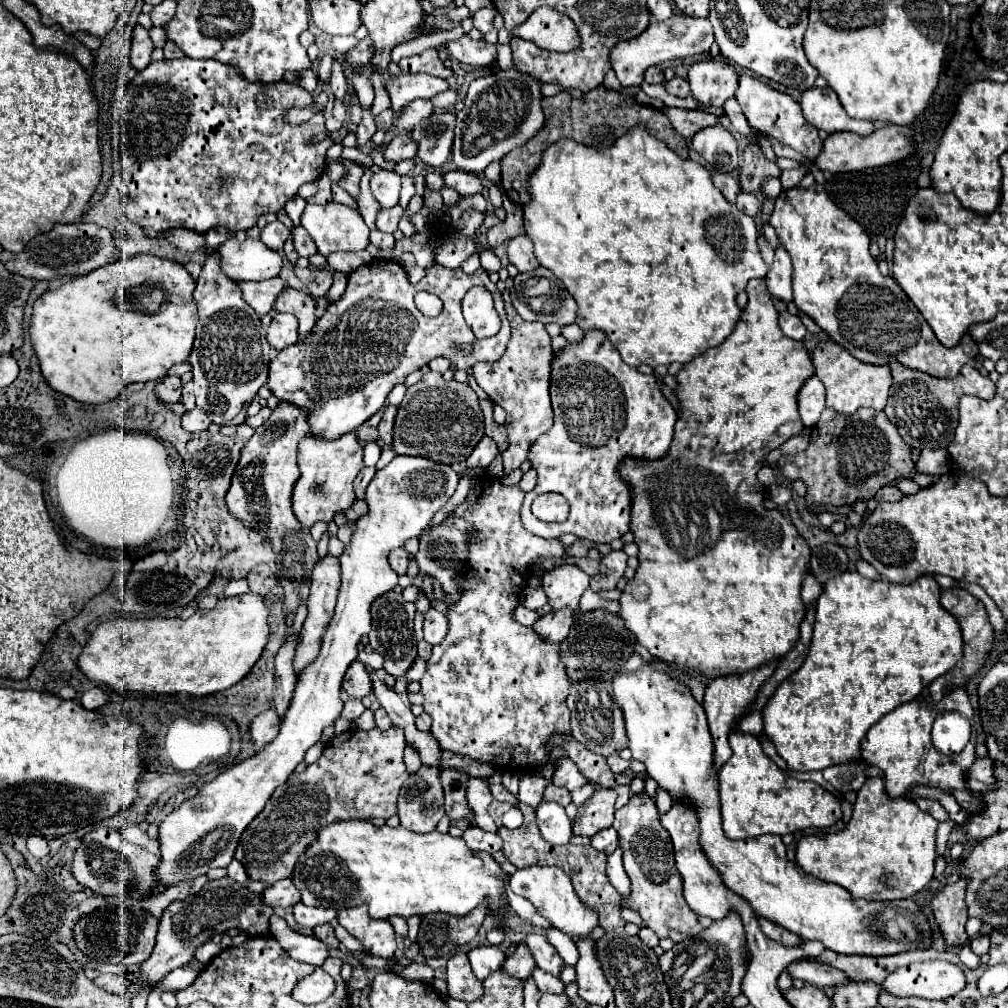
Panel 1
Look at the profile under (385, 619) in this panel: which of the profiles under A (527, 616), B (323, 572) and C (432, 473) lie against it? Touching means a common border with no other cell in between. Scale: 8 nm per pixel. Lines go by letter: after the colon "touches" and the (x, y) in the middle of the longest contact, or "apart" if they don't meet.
A: apart
B: apart
C: touches (371, 612)

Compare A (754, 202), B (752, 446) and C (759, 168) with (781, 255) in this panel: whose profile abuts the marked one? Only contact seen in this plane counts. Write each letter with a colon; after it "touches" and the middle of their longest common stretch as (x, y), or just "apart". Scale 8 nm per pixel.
A: apart
B: touches (767, 287)
C: apart

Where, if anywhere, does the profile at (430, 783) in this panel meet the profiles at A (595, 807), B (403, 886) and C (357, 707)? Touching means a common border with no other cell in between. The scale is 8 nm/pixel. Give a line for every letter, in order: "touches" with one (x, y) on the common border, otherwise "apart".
A: apart
B: touches (416, 831)
C: apart

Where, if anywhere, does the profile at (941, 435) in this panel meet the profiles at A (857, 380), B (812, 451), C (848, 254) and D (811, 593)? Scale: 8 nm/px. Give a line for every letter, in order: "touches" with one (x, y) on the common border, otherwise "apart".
A: touches (890, 387)
B: touches (897, 429)
C: touches (928, 373)
D: apart

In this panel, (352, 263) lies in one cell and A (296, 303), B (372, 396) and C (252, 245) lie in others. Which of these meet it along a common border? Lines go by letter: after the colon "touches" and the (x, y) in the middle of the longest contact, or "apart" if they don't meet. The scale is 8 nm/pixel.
A: apart
B: touches (360, 267)
C: apart

